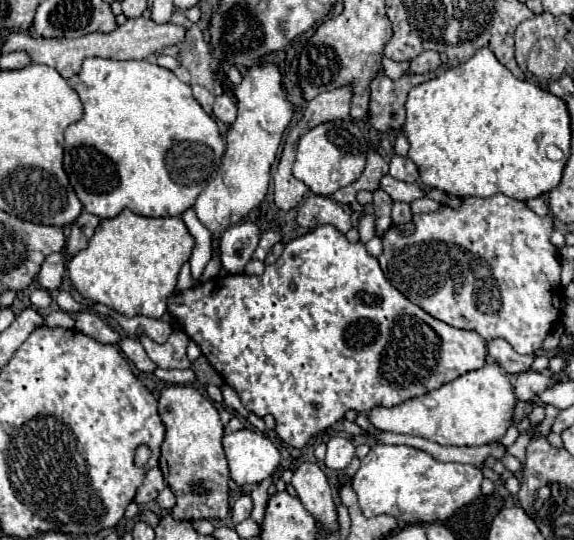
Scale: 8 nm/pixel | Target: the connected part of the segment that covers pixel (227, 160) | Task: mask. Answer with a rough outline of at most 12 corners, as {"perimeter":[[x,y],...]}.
{"perimeter":[[274,64],[234,88],[238,118],[194,204],[220,238],[264,200],[292,108]]}

